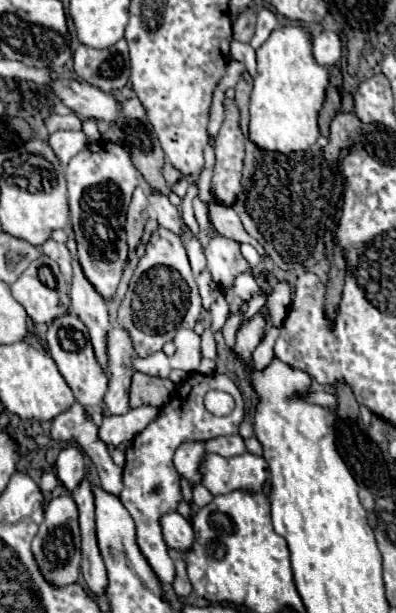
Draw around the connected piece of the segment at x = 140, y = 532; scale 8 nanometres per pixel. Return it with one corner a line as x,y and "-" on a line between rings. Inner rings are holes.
191,372
179,390
171,396
171,400
161,408
159,416
155,422
151,422
139,436
133,438
133,442
127,446
127,462
123,468
123,492
119,494
123,506
129,510
129,514
135,520
137,526
137,546
145,560
149,562
151,570
159,578
161,584
171,584
175,576
173,562
167,554
167,544
161,536
161,526
159,526
159,516
171,510
177,510
177,504
181,500
181,490
179,490
179,474
171,462
173,452
181,442
187,440
209,440
215,436
223,434
237,434
237,426
243,420
243,398
233,380
225,374
213,374
213,376
203,376
199,372
-
209,390
223,390
229,392
235,398
235,410
229,416
215,416
211,414
205,404
203,396
-
157,486
161,486
159,492
153,492

